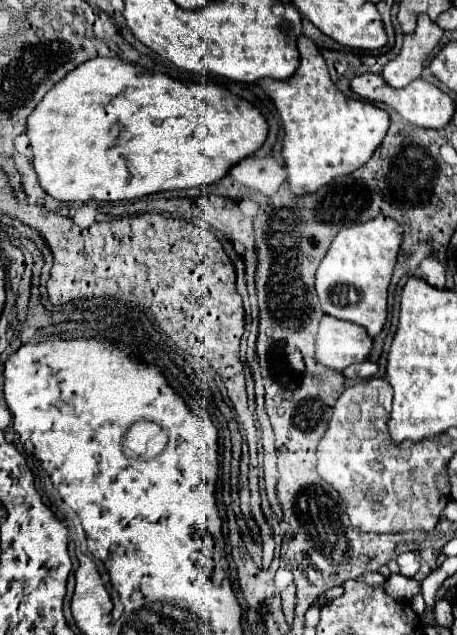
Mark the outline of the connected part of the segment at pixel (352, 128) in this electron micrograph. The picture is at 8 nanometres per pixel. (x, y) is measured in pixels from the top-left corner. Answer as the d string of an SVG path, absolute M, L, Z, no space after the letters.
M301 36L297 46L301 52L301 66L297 72L287 80L263 78L259 86L275 102L283 120L287 182L295 194L305 194L319 190L337 176L361 168L383 142L389 128L389 114L371 102L345 96L335 84L331 86L327 64L311 38Z

